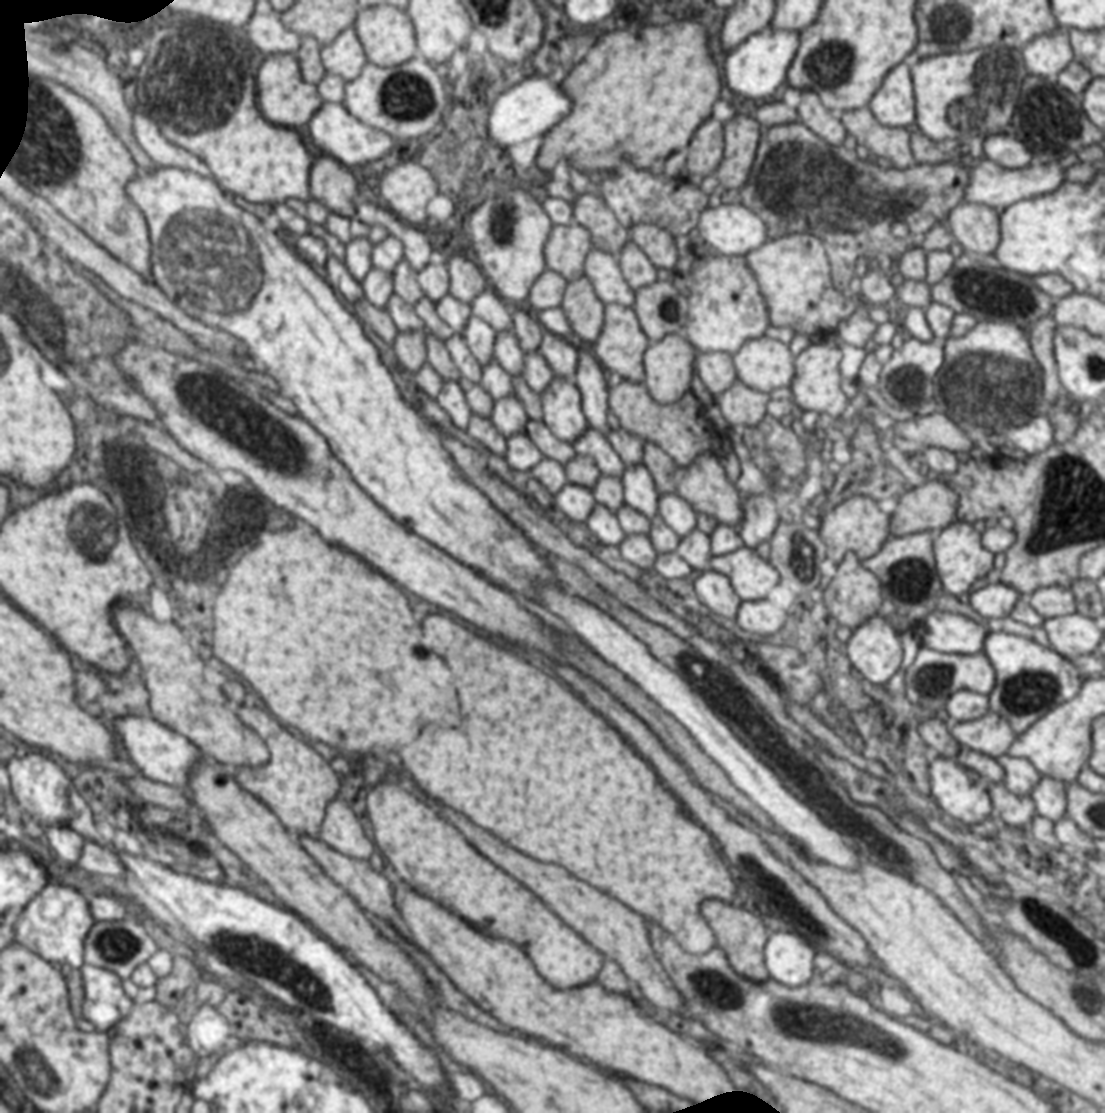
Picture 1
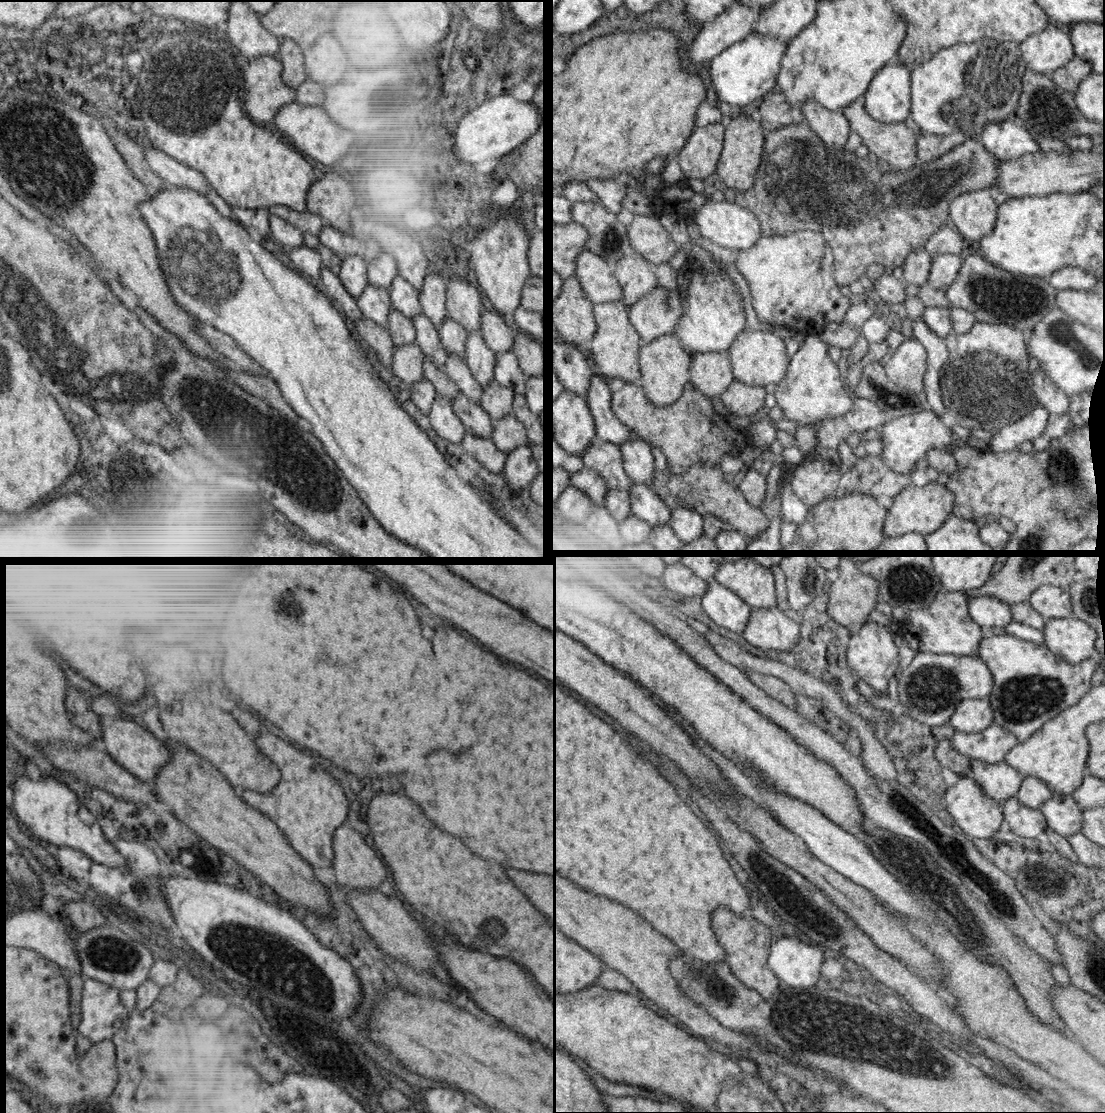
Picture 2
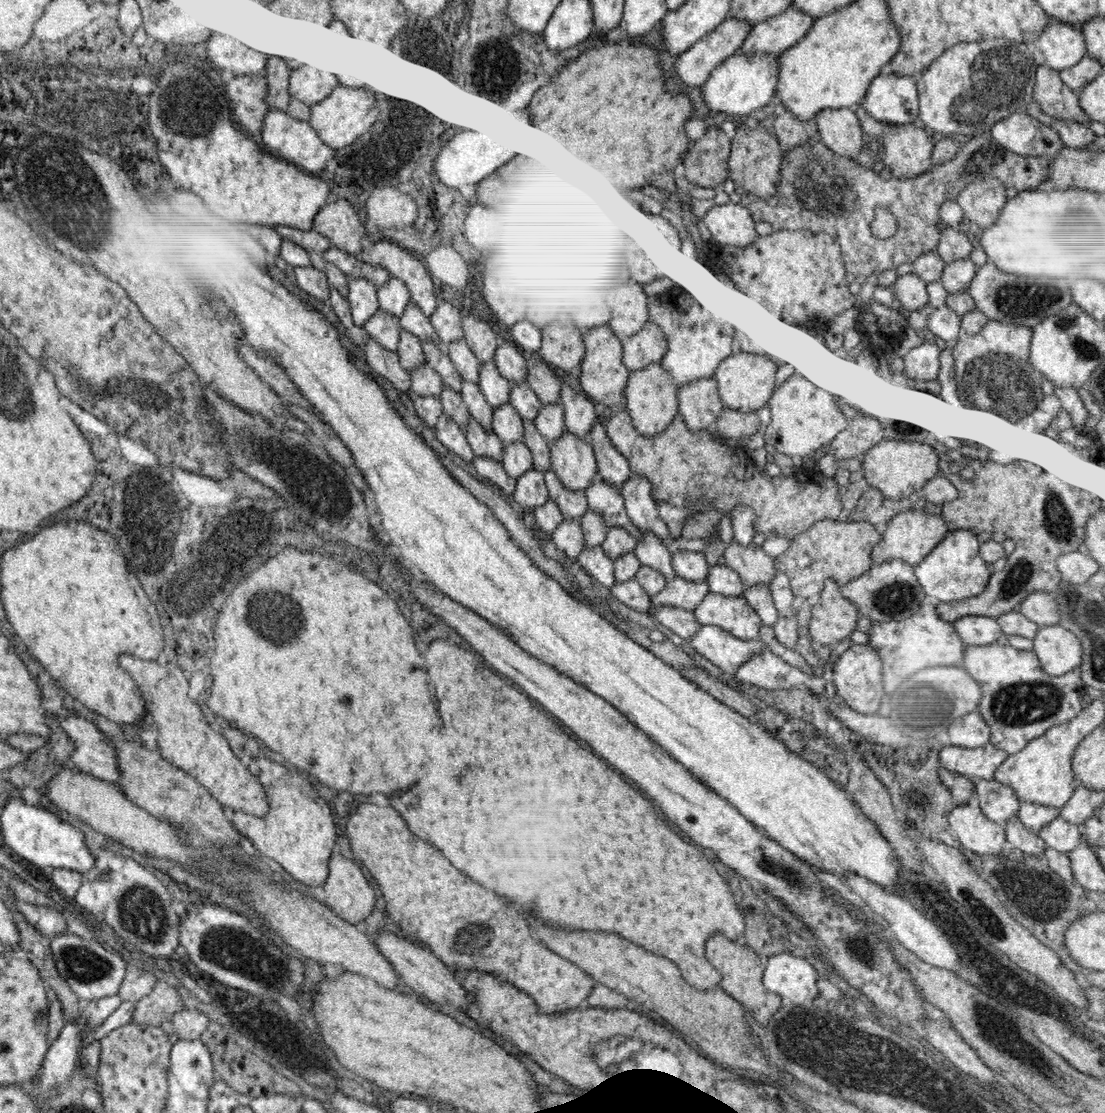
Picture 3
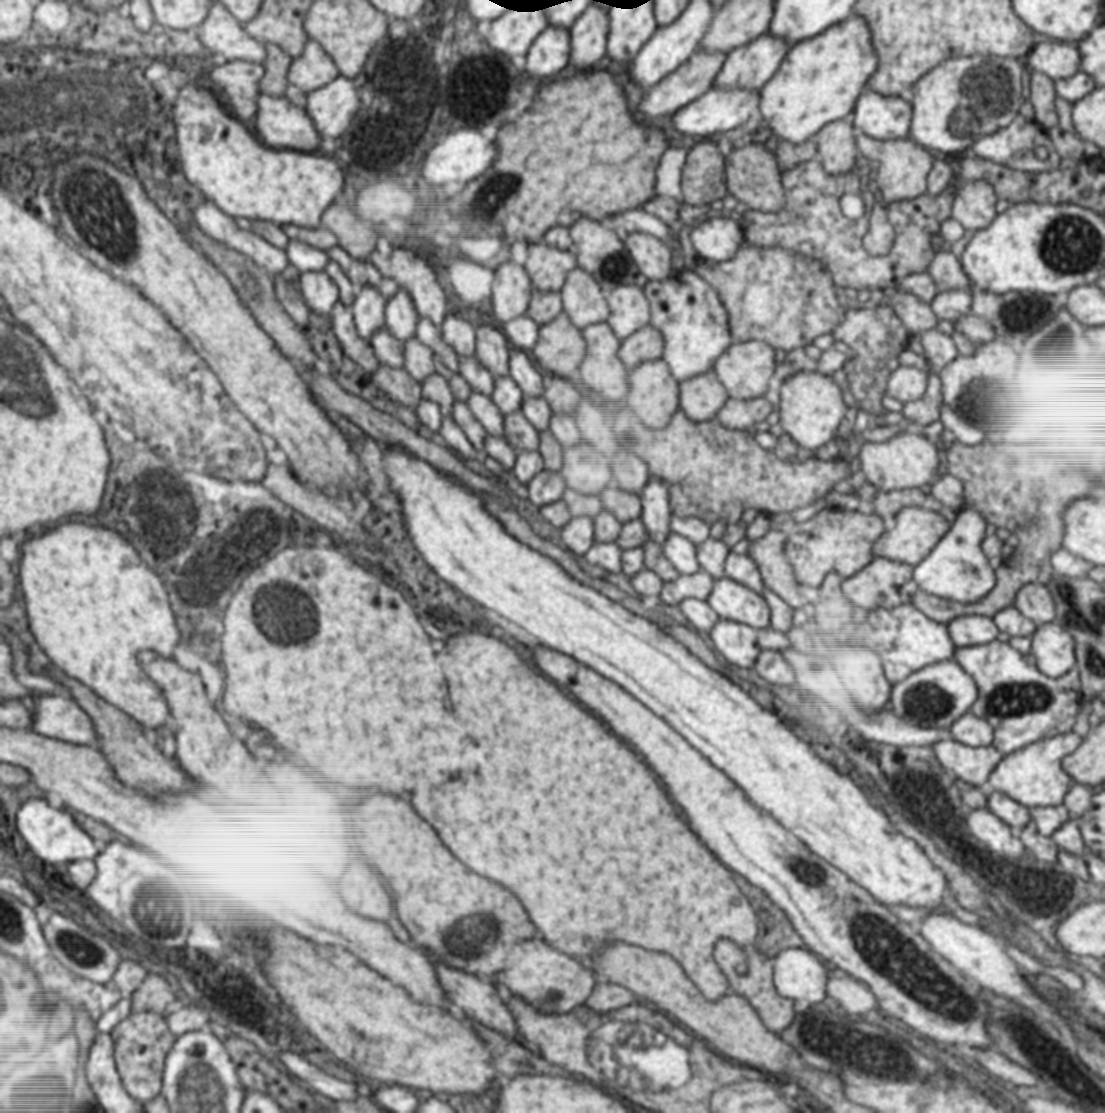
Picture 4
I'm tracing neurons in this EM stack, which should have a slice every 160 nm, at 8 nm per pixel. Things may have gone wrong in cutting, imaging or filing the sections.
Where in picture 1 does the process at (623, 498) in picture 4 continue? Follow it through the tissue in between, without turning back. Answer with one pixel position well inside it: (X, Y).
(594, 444)

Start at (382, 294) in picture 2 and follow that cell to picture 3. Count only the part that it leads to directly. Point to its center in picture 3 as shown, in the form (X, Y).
(384, 327)

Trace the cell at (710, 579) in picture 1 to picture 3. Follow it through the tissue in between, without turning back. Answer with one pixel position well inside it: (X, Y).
(727, 652)

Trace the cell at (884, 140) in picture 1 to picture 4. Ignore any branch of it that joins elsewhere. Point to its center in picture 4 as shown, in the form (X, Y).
(905, 166)

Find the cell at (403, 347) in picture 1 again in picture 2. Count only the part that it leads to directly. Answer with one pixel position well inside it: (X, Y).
(408, 360)

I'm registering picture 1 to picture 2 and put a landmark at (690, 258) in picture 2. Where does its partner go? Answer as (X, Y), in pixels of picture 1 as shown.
(692, 265)

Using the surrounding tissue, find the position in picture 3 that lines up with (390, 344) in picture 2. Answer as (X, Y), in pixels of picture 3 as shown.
(396, 349)

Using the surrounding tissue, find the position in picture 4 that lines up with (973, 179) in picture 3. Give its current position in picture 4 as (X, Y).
(966, 191)

